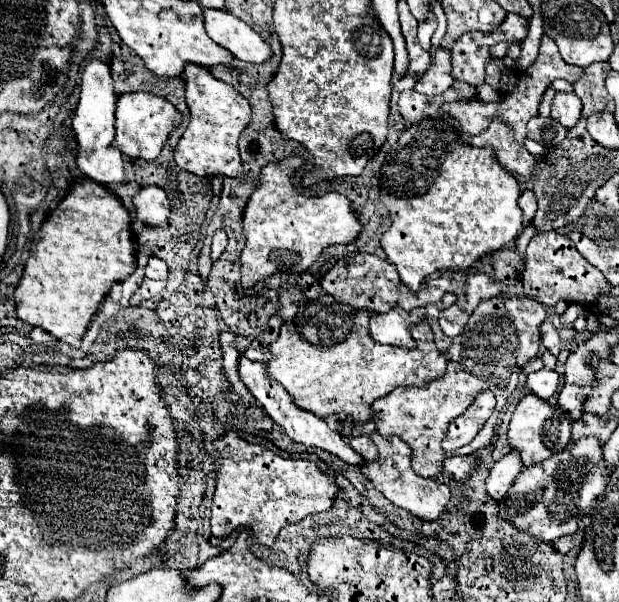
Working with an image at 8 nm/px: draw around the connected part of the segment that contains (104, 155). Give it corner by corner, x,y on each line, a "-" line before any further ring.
93,59
87,63
83,69
83,79
81,79
81,95
79,95
79,105
75,109
73,117
73,131
75,139
79,143
79,153
77,153
77,167
83,175
93,179
99,185
113,185
123,181
123,155
121,151
113,149
113,137
115,137
115,103
117,95
113,89
113,79
111,79
111,69
109,63
101,59

